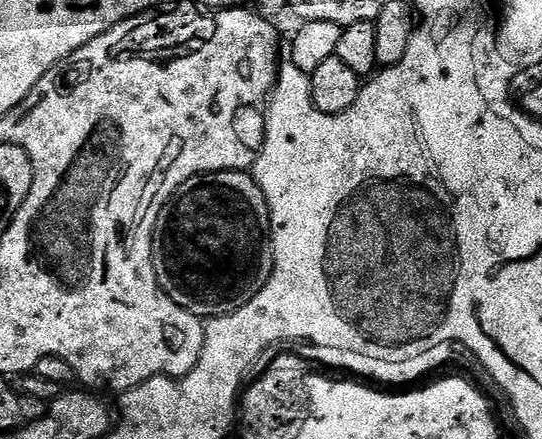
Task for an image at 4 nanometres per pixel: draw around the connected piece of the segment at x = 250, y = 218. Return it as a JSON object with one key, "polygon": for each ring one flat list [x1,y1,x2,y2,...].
{"polygon":[[247,171,202,173,181,183,157,219,151,246,161,288,173,303,201,319,245,307,275,266,267,200]]}

